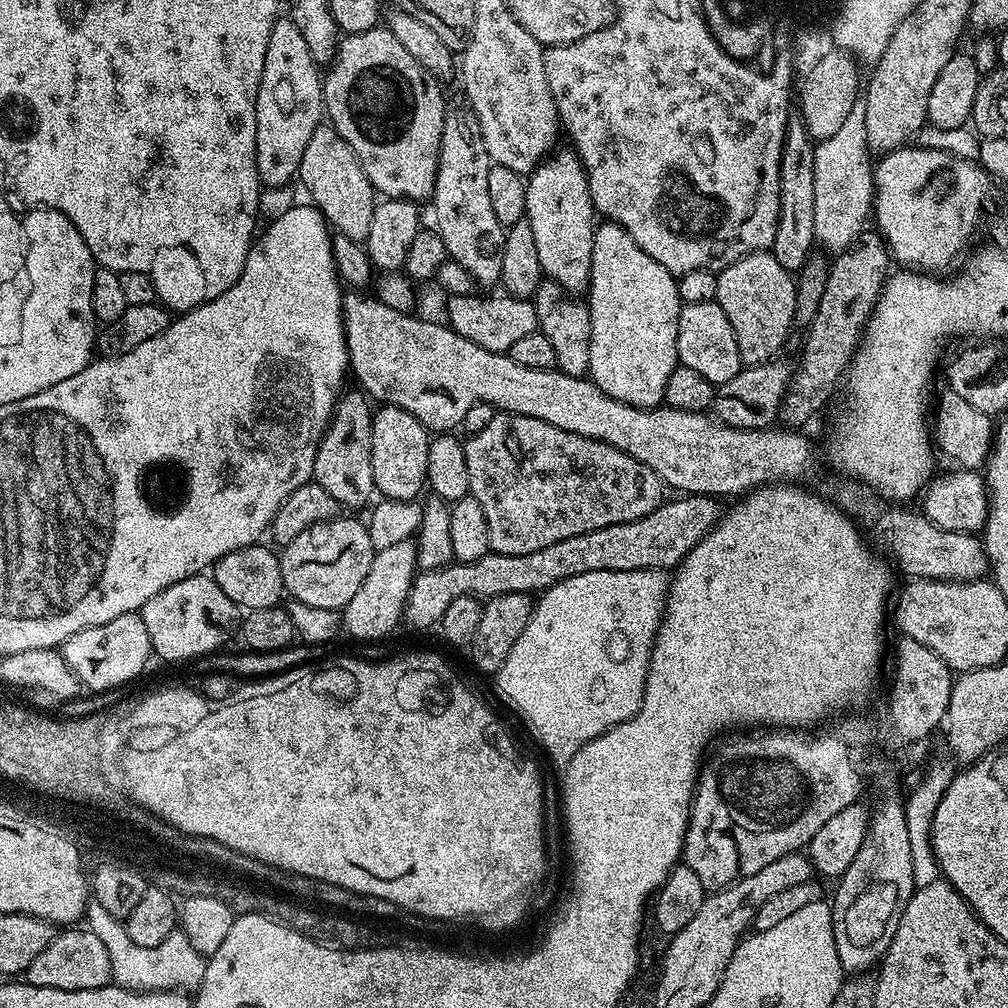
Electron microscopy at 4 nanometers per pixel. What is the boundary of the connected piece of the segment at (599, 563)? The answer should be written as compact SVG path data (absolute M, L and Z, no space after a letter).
M680 494L675 497L677 500L671 498L665 499L659 508L654 509L650 514L646 514L642 518L638 518L634 522L622 522L614 526L602 526L602 530L590 530L590 534L574 534L574 538L566 538L562 542L554 542L554 546L545 546L542 550L534 550L534 554L498 554L494 551L489 551L488 555L478 558L478 562L466 562L465 564L457 564L455 562L447 564L445 568L429 568L421 571L416 579L412 581L412 589L408 595L408 601L404 607L404 614L402 617L403 623L409 624L412 628L428 628L439 625L442 614L446 614L446 606L450 606L450 602L454 602L454 598L462 598L463 596L475 596L477 598L491 598L494 596L501 596L502 594L522 594L527 592L529 594L539 594L544 589L554 586L558 582L562 582L566 578L574 578L578 574L590 574L590 570L642 570L643 568L659 568L661 570L674 570L686 558L686 554L690 554L690 550L694 550L694 546L704 537L716 521L722 515L722 508L719 508L717 501L711 496L697 496L695 494Z

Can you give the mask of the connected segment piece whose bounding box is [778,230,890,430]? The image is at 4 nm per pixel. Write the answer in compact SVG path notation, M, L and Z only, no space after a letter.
M864 230L848 248L827 265L826 290L822 302L807 325L804 357L794 368L788 382L788 393L780 407L779 423L788 430L803 429L803 424L823 406L836 383L841 383L860 344L860 338L869 316L876 309L890 269L890 253L875 231Z

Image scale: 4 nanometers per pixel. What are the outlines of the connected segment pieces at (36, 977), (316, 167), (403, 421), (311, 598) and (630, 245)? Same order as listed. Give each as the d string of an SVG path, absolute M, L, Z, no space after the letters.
M81 926L61 931L34 962L26 973L27 983L54 990L94 990L106 986L112 980L113 953L108 952L104 940L96 932L87 932Z
M321 126L310 134L310 142L306 142L306 150L302 154L298 180L304 183L308 191L307 199L319 212L324 213L329 229L351 240L367 241L378 193L370 178L366 178L354 150L350 150L342 134L338 134L335 128Z
M393 404L377 407L372 413L372 441L370 442L370 463L374 465L376 492L386 500L416 500L420 491L425 491L428 475L426 474L426 454L428 453L429 429L425 428L414 414L402 410Z
M337 518L310 526L294 538L294 542L283 545L279 553L282 566L282 582L285 593L306 606L322 606L342 610L358 594L358 590L370 574L370 562L374 549L370 534L363 523Z
M604 222L597 227L594 234L594 250L592 251L592 277L588 280L588 291L586 293L586 303L588 313L590 314L590 366L588 367L588 376L592 383L597 384L603 392L610 398L621 400L623 404L629 404L635 408L654 408L664 404L664 391L666 390L666 381L670 374L678 367L676 358L676 343L678 342L678 318L680 317L681 302L680 295L676 289L677 277L673 276L666 266L654 262L634 238L622 226L611 222Z

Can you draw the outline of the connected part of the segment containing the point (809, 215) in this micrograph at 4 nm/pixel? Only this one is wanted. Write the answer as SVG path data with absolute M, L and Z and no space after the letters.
M789 119L780 159L780 213L774 230L771 253L787 272L796 274L813 253L817 243L814 230L814 141L804 121Z

